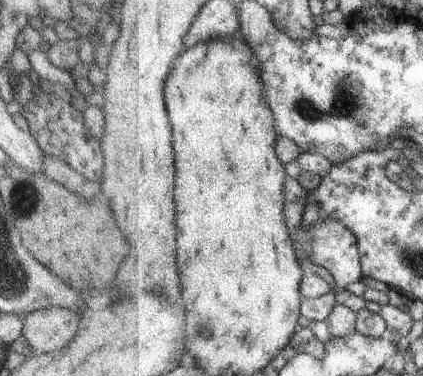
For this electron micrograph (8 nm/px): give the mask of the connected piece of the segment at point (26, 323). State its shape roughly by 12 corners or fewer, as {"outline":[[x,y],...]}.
{"outline":[[39,309],[23,319],[21,336],[33,354],[64,348],[79,316]]}

